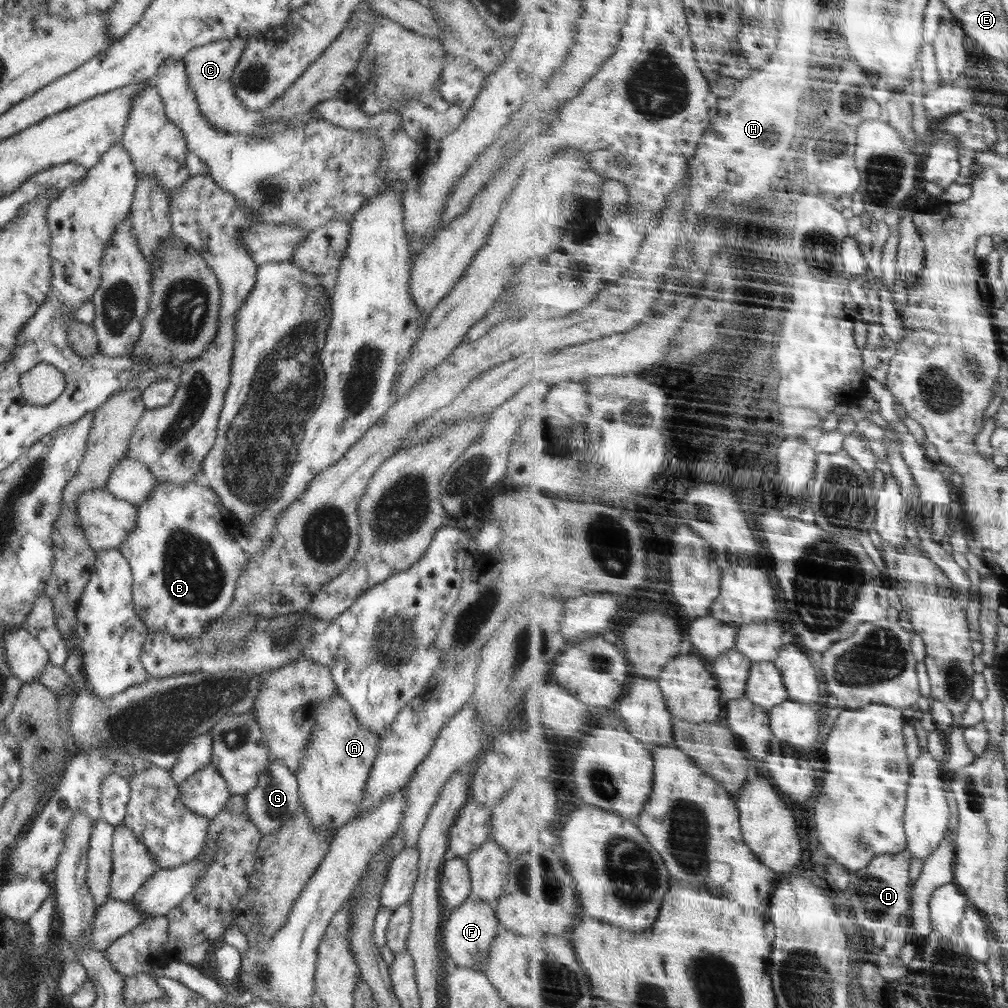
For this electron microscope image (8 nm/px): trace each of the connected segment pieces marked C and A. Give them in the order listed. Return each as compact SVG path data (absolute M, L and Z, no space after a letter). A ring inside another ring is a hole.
M244 39L220 40L194 48L183 58L186 75L190 88L195 92L199 109L204 118L218 130L227 132L229 135L256 135L258 138L268 138L273 134L284 132L284 128L295 127L317 118L315 107L309 108L306 112L299 114L296 119L288 122L267 122L263 110L250 110L243 105L243 102L235 95L232 87L232 72L236 68L238 59L244 54L246 42Z
M334 695L319 706L303 752L302 766L295 774L299 797L318 832L334 836L336 829L356 818L380 741L381 732L361 726L350 703L342 695Z

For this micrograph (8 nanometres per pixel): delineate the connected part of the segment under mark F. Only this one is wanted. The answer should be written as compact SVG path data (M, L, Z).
M473 895L468 897L460 906L450 912L448 923L442 926L441 938L444 950L448 952L448 959L462 968L483 971L488 964L488 953L496 933L500 929L499 919L493 906Z

